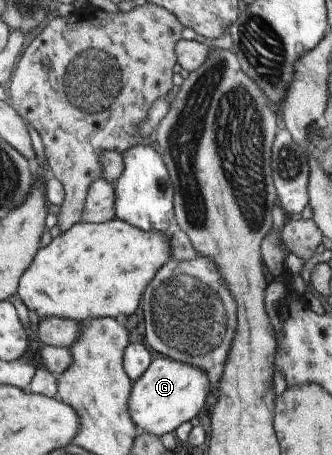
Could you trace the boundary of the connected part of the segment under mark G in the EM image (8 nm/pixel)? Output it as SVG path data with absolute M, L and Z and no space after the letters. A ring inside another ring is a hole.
M167 356L155 357L141 379L137 379L132 385L127 401L129 415L139 430L143 429L157 437L173 433L179 425L197 417L204 408L209 393L214 391L203 369L199 369L197 365L167 359Z

